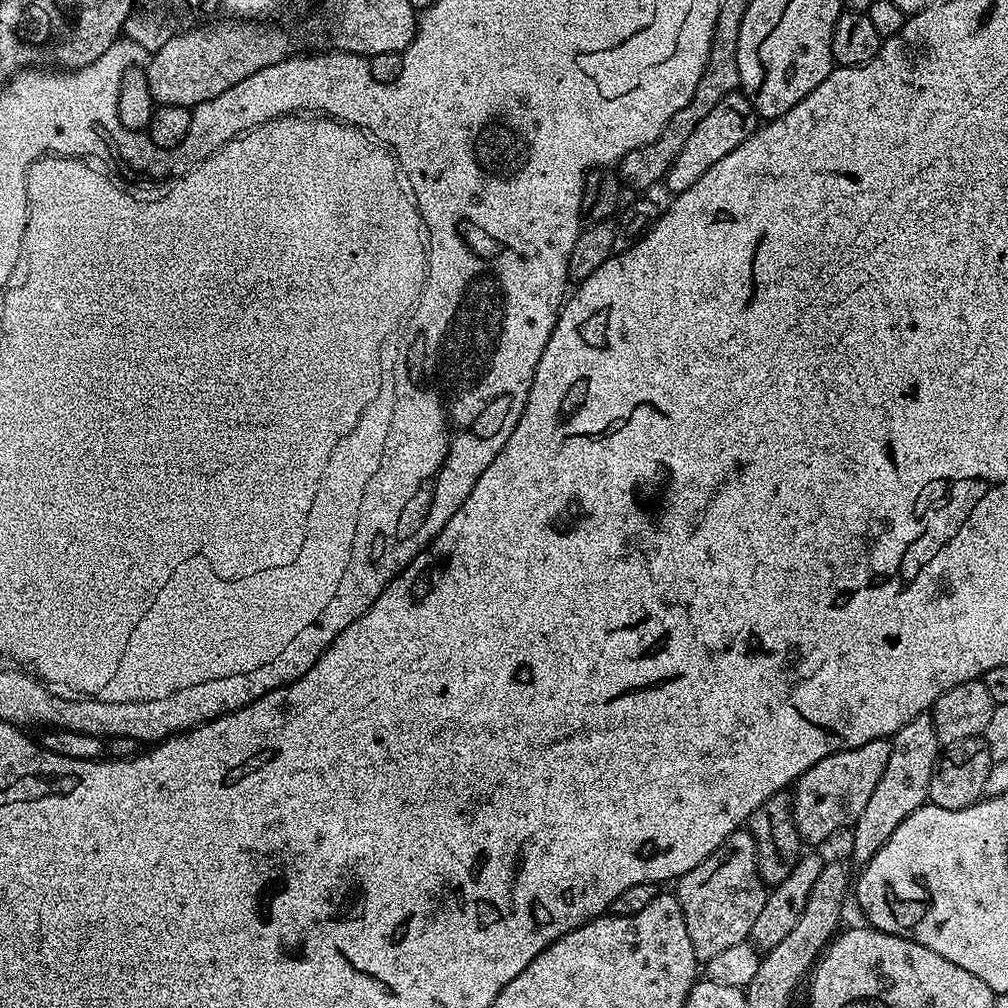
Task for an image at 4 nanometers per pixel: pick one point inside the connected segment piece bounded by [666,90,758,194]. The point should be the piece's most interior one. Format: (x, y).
(732, 121)

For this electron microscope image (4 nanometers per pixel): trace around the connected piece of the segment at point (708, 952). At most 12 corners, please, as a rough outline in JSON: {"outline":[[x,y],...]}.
{"outline":[[747,830],[674,887],[700,962],[745,943],[768,901]]}

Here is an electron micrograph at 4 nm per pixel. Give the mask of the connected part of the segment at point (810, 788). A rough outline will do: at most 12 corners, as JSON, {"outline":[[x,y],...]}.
{"outline":[[891,739],[830,754],[790,796],[801,841],[851,829],[890,762]]}

